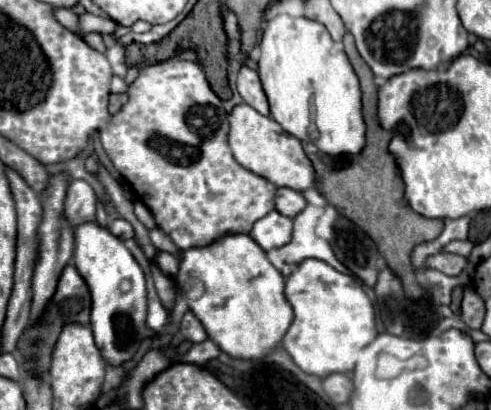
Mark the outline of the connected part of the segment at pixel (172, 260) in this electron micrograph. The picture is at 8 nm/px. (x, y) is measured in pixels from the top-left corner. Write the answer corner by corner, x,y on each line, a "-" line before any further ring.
160,253
158,255
158,267
160,267
160,271
164,273
164,275
168,275
168,277
176,277
178,275
178,269
180,269
180,261
174,257
174,255
170,255
170,253

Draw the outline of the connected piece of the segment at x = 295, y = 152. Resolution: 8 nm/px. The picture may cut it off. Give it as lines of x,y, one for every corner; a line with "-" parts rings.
242,103
232,109
228,121
230,121
228,143
234,159
242,167
268,179
276,187
290,187
294,191
306,191
314,187
314,167
306,157
302,143
294,135
286,133
272,117
264,117
250,105

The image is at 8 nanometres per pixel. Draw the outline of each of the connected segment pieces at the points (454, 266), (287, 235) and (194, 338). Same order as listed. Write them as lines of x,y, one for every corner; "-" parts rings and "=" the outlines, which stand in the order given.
438,253
436,257
428,257
426,267
432,267
432,269
438,269
446,275
456,277
466,267
466,259
460,255
454,255
454,253
=
270,211
262,219
258,219
250,231
250,237
264,249
276,249
286,245
292,239
292,219
280,215
278,211
=
188,311
184,315
184,319
180,321
180,335
192,343
202,343
206,341
206,331
202,327
202,323
194,317
192,311

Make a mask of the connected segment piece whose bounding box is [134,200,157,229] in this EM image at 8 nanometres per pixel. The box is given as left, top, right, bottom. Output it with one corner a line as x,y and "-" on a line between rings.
136,200
134,203
134,213
136,217
145,225
145,227
147,229
157,227
156,222
154,222
155,219
148,207
142,204
142,201
140,200

